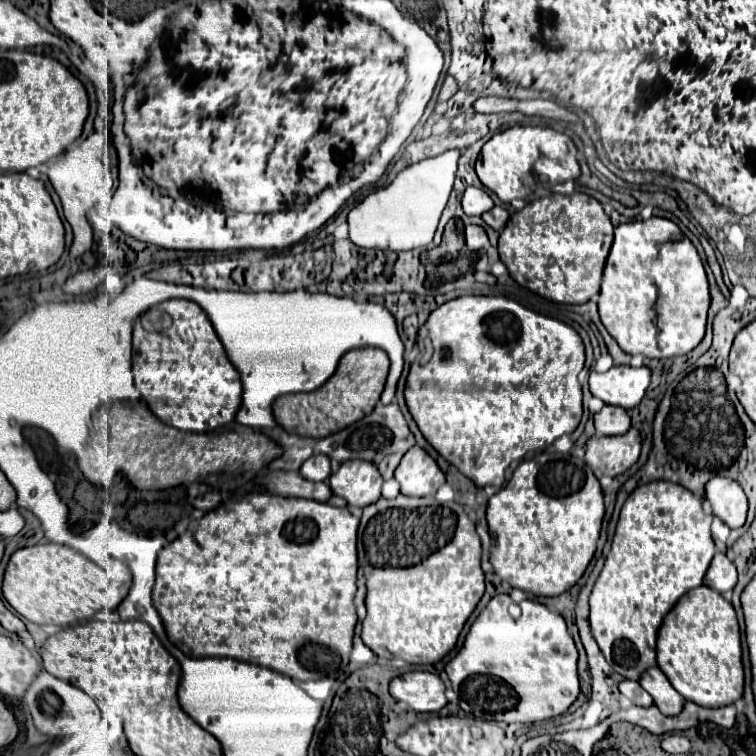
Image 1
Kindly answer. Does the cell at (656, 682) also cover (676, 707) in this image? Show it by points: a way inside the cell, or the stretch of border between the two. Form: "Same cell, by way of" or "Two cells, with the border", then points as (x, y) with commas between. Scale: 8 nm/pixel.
Same cell, by way of (666, 696)

